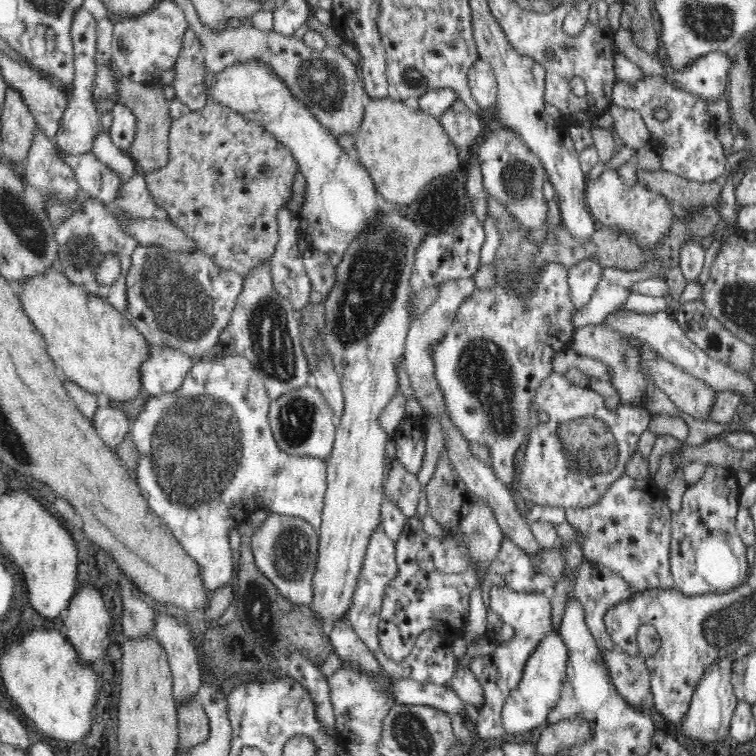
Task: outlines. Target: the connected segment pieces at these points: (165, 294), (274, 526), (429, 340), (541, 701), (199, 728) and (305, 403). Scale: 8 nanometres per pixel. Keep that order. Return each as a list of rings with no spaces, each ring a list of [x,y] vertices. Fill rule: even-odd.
[[[139,245],[131,256],[131,267],[125,280],[126,316],[146,337],[151,347],[172,347],[184,351],[194,362],[210,352],[218,343],[218,338],[230,322],[238,296],[244,286],[244,277],[233,270],[220,268],[203,251],[196,254],[170,252],[164,247]]]
[[[270,512],[270,516],[254,529],[252,554],[257,571],[273,585],[284,598],[294,604],[308,604],[311,599],[313,574],[317,568],[318,530],[300,518]]]
[[[473,277],[459,278],[444,281],[439,285],[438,298],[424,310],[424,314],[416,316],[414,322],[410,323],[408,334],[405,338],[405,358],[402,362],[407,372],[414,396],[418,399],[420,406],[432,414],[434,418],[446,418],[444,414],[444,395],[441,394],[440,387],[437,386],[436,378],[433,378],[432,358],[429,356],[429,348],[434,341],[437,341],[447,329],[449,322],[454,318],[456,310],[461,308],[462,302],[474,294],[476,285]]]
[[[552,633],[530,654],[517,687],[508,694],[501,710],[501,719],[508,734],[524,734],[544,724],[548,713],[559,701],[567,675],[568,648],[558,633]]]
[[[194,696],[188,704],[177,706],[179,748],[189,749],[203,743],[209,735],[209,720],[201,701]]]
[[[312,383],[289,390],[271,401],[268,418],[274,440],[284,452],[323,460],[332,452],[337,419],[332,407]]]

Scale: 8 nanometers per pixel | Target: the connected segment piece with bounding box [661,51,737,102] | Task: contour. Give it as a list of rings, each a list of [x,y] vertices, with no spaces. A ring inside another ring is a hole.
[[[716,51],[703,56],[680,72],[668,71],[668,67],[664,67],[665,64],[661,64],[661,67],[683,91],[699,97],[704,102],[718,102],[724,97],[726,87],[729,86],[736,54],[735,57],[729,52]]]

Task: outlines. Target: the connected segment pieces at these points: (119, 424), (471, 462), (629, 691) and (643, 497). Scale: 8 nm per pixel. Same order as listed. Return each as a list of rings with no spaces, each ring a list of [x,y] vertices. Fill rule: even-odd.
[[[96,393],[96,414],[92,424],[102,442],[115,450],[123,441],[124,436],[129,434],[129,419],[118,407],[111,405],[111,399],[106,394]]]
[[[450,418],[447,422],[440,422],[440,424],[443,426],[445,450],[447,450],[453,469],[457,470],[458,476],[466,485],[468,494],[484,500],[487,506],[492,508],[504,537],[514,542],[526,554],[538,554],[541,549],[540,544],[532,535],[530,525],[524,521],[522,511],[517,509],[517,504],[515,504],[514,498],[507,492],[504,483],[497,480],[496,475],[493,474],[489,466],[485,466],[483,461],[478,460],[478,458],[474,457],[474,454],[470,453],[470,442],[464,439],[464,435],[460,434],[460,431],[456,430]]]
[[[601,649],[606,659],[607,671],[610,672],[612,684],[632,707],[642,706],[648,711],[655,706],[651,685],[653,679],[647,663],[638,655],[632,656],[621,650]]]
[[[624,473],[622,477],[610,484],[610,488],[604,492],[602,499],[596,505],[580,509],[566,509],[566,521],[584,537],[584,540],[579,543],[583,557],[587,561],[602,564],[612,570],[629,584],[632,591],[674,587],[674,578],[669,565],[673,513],[665,496],[664,489],[659,488],[652,478],[637,481]]]

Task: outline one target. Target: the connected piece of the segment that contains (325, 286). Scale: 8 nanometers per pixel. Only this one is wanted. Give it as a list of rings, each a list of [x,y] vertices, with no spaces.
[[[306,249],[303,252],[303,265],[311,280],[311,287],[318,291],[323,299],[330,296],[329,292],[336,282],[336,271],[328,254]]]

